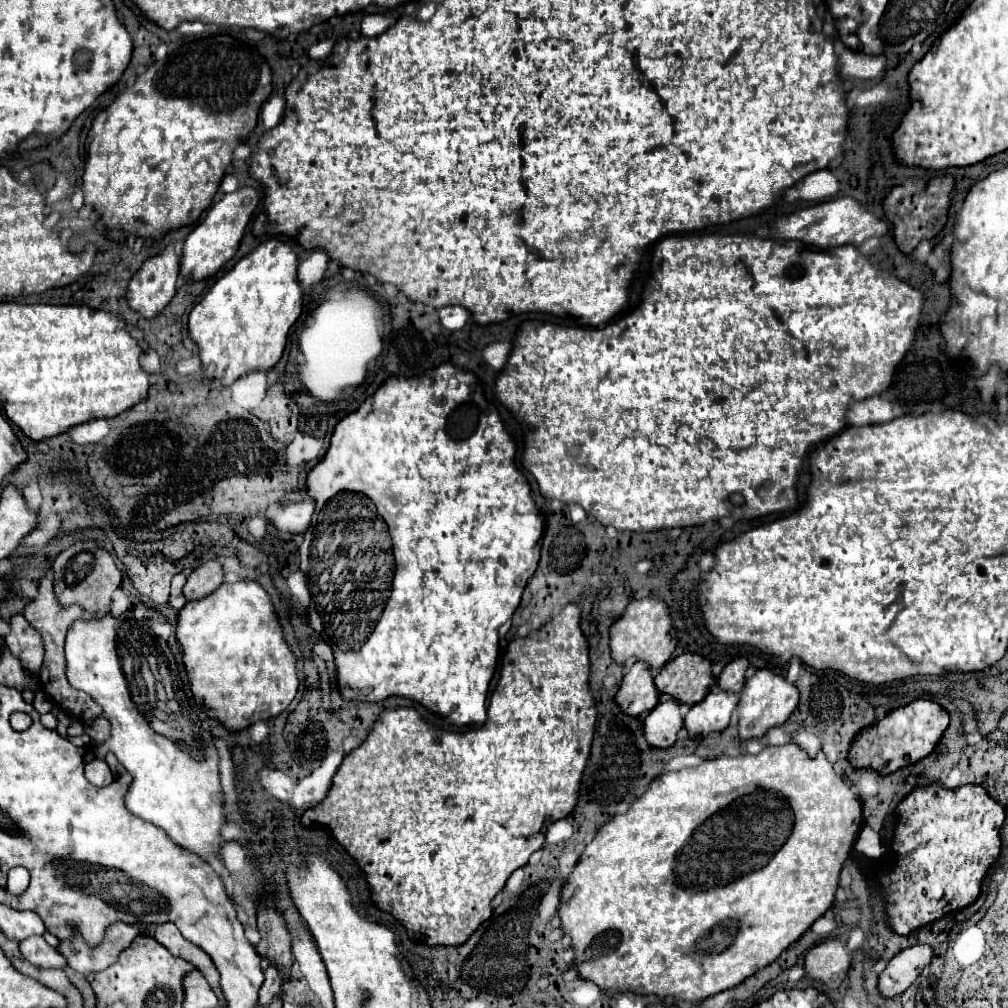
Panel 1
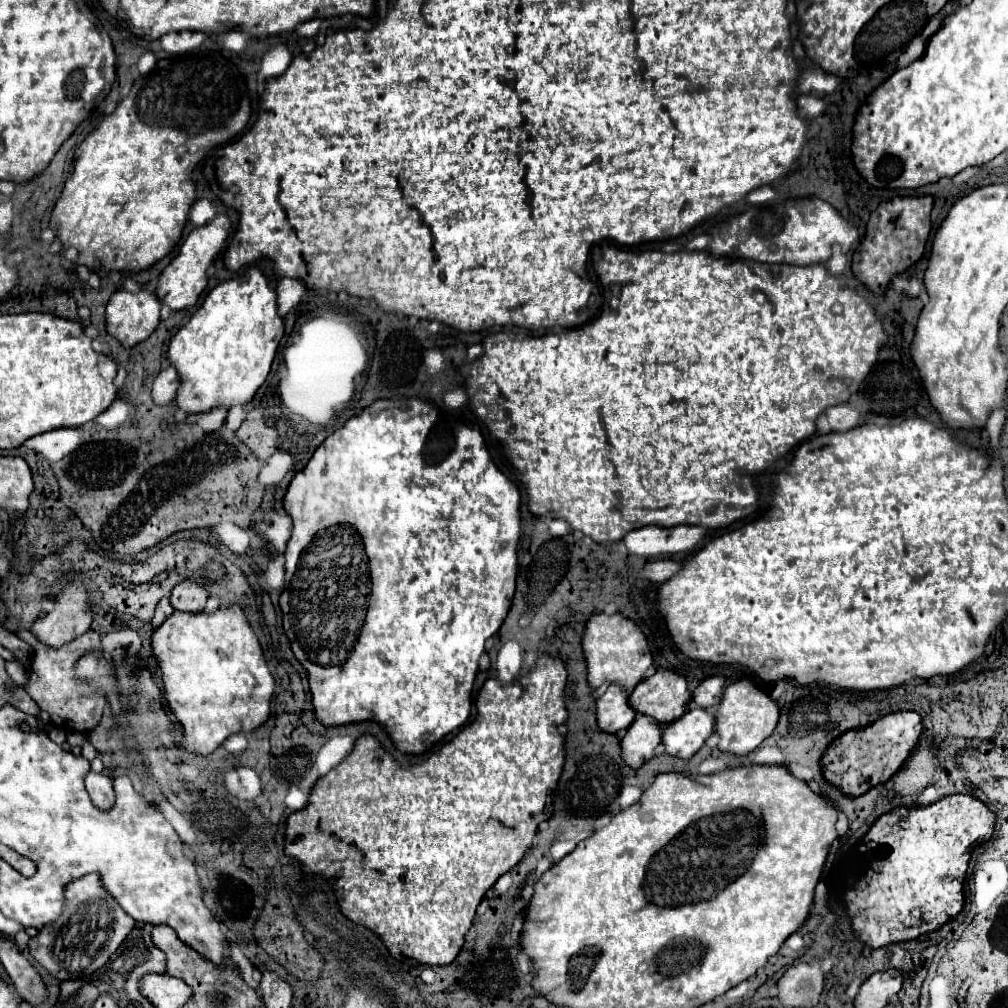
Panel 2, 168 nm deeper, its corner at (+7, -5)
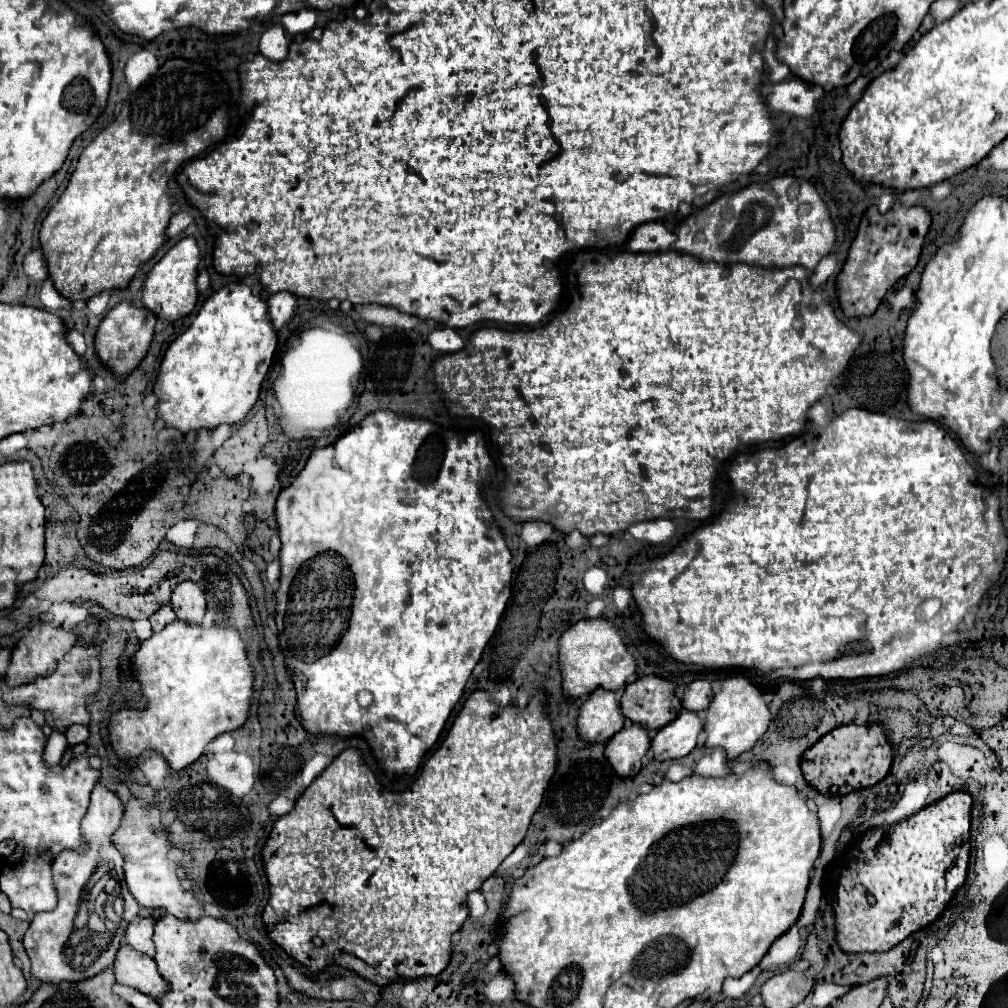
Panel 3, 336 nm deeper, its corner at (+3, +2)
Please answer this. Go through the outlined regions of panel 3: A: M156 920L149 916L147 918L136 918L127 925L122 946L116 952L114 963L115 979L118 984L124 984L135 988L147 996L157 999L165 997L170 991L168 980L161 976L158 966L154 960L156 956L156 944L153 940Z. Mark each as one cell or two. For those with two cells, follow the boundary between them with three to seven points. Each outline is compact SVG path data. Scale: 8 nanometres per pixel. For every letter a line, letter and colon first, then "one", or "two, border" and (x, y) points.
A: two, border (122, 945), (129, 945), (153, 958)

